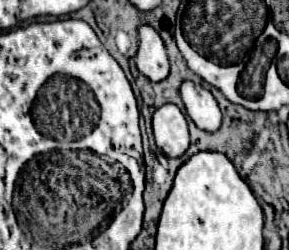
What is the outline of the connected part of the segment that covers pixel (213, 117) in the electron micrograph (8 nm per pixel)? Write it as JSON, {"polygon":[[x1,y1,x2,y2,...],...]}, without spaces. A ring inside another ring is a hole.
{"polygon":[[191,80,181,82,181,98,189,118,203,130,217,130,221,126,221,110,213,94]]}

